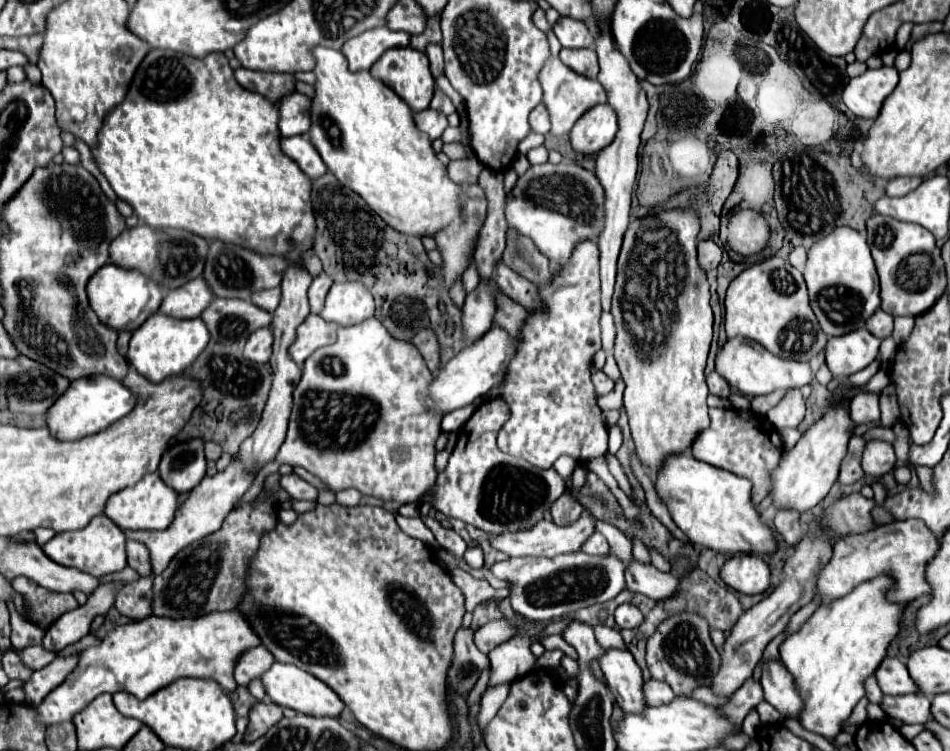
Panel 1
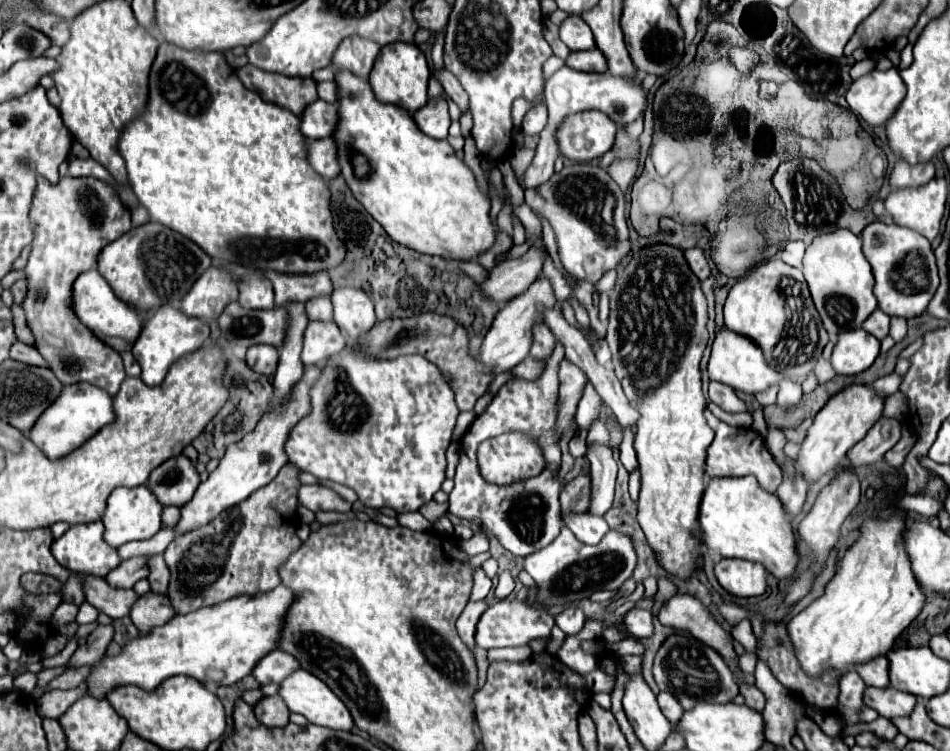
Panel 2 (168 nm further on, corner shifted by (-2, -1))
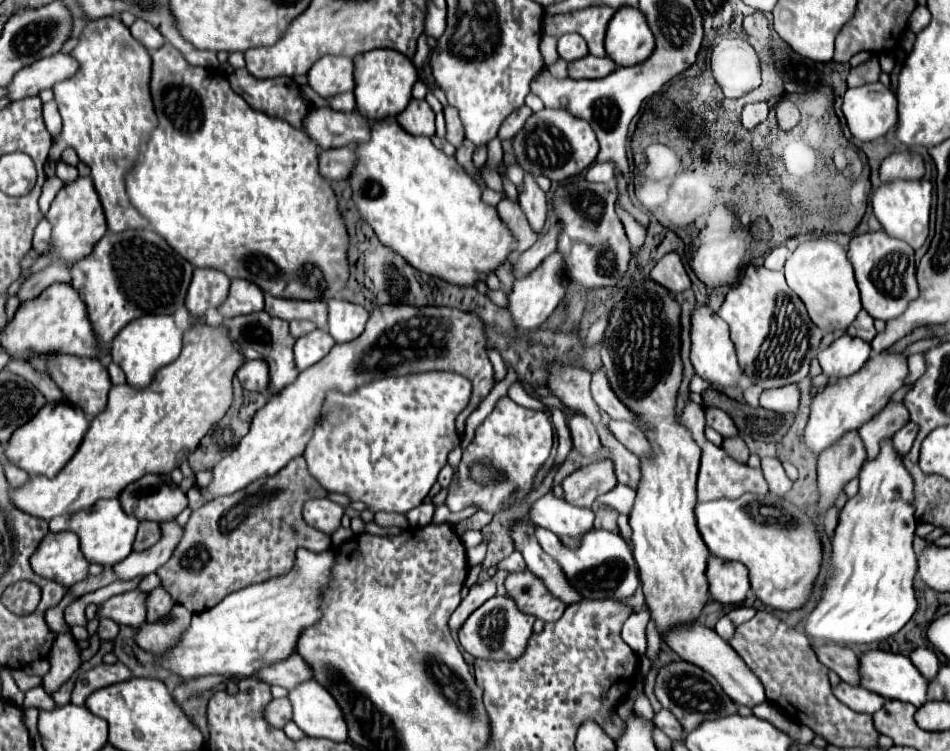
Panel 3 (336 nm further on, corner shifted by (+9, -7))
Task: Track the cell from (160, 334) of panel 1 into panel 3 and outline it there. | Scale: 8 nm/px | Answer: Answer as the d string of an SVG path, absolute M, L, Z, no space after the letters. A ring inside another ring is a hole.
M145 315L135 321L131 321L111 343L111 359L125 371L127 383L143 389L151 385L155 373L173 363L183 345L183 329L179 329L173 321L173 315Z

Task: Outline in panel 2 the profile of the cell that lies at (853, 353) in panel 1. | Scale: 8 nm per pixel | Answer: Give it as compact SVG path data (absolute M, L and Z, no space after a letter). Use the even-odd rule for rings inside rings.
M852 329L838 337L832 351L832 367L838 375L856 375L866 371L880 353L880 341L864 329Z

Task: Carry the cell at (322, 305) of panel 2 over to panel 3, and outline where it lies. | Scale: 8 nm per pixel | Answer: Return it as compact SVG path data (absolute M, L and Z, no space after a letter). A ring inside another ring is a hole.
M291 321L291 335L293 337L301 337L301 335L307 335L311 331L315 331L317 325L311 323L311 321Z

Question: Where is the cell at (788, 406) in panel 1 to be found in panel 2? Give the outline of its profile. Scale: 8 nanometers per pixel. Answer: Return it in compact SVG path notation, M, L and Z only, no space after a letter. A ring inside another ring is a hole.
M782 379L780 381L780 391L778 391L778 405L780 407L790 407L796 405L802 397L802 389L798 383L790 381L790 379Z

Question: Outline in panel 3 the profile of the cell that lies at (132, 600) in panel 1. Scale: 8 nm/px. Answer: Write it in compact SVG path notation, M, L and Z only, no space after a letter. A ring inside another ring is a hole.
M175 605L171 615L159 621L145 621L135 635L135 641L141 649L151 651L151 653L163 653L167 647L175 645L175 641L179 641L181 633L185 631L185 627L191 621L191 615L183 605Z

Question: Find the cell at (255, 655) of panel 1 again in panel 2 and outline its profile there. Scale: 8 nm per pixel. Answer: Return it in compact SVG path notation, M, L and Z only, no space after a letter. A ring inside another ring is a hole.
M274 649L254 667L252 675L260 681L260 685L268 685L268 683L282 683L296 669L300 669L300 663L294 655L282 649Z

